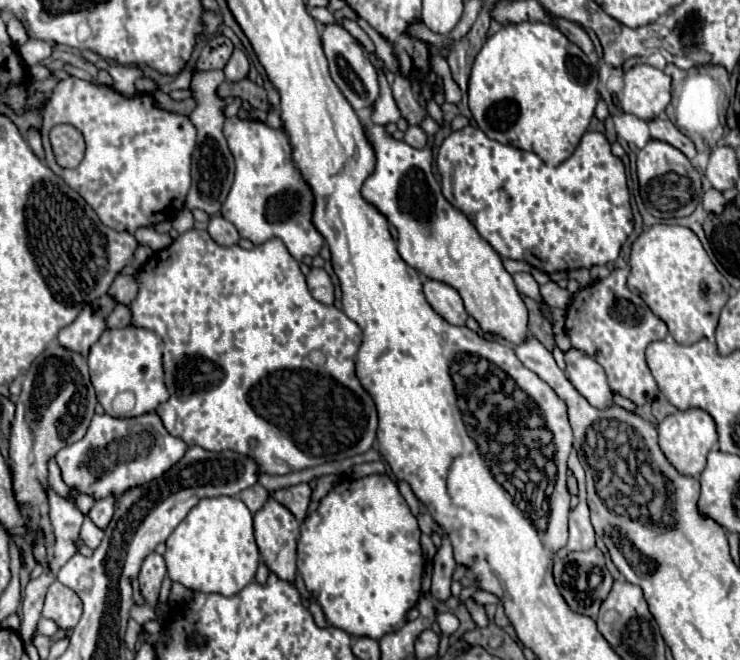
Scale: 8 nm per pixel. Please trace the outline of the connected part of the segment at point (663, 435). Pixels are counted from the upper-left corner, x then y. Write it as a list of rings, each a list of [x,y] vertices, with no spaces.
[[[689,408],[685,412],[675,412],[667,416],[657,426],[657,430],[659,430],[659,446],[665,458],[671,462],[671,466],[675,466],[675,470],[683,476],[697,478],[705,468],[705,458],[709,450],[717,444],[717,432],[715,432],[713,418],[699,408]]]

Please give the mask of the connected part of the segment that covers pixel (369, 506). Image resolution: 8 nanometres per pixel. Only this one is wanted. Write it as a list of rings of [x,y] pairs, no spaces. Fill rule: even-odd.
[[[369,474],[365,478],[341,478],[339,484],[335,488],[331,488],[331,492],[321,498],[317,510],[313,514],[307,516],[305,522],[301,522],[301,538],[299,538],[299,544],[297,544],[297,570],[307,586],[307,590],[311,592],[311,596],[317,600],[317,604],[323,608],[325,612],[325,618],[331,626],[351,634],[351,636],[367,636],[367,638],[373,638],[373,640],[379,640],[381,636],[389,634],[389,632],[395,632],[395,628],[399,630],[403,624],[405,624],[405,614],[417,604],[419,596],[421,596],[421,574],[423,574],[423,550],[421,550],[421,530],[417,526],[417,520],[415,516],[411,514],[405,498],[401,496],[397,484],[387,476],[387,474]]]

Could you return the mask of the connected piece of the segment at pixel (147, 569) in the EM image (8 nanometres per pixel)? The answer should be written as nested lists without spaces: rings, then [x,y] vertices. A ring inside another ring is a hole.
[[[157,552],[147,556],[147,560],[143,562],[141,572],[139,572],[139,592],[145,600],[145,604],[149,604],[153,608],[159,604],[159,588],[161,588],[165,574],[167,574],[167,568],[165,568],[163,556],[159,556]]]

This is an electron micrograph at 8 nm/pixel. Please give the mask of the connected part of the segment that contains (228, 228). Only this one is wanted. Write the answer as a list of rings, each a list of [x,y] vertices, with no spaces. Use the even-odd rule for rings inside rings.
[[[213,216],[211,222],[209,222],[209,230],[207,232],[221,246],[235,246],[239,242],[237,228],[229,220],[225,220],[223,216]]]

